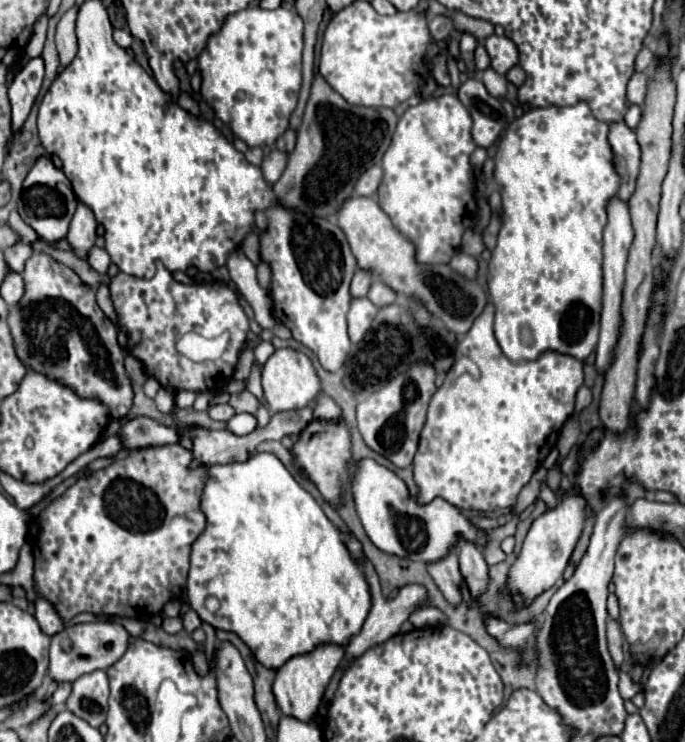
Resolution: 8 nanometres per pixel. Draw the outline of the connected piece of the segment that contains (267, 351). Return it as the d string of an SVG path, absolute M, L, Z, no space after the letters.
M261 341L257 347L255 347L255 361L263 367L265 363L267 363L267 359L273 355L273 351L275 351L275 347L273 347L273 343L267 343L267 341Z

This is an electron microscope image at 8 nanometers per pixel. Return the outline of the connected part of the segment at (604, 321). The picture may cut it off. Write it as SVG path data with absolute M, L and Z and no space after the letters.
M613 199L607 205L607 227L603 231L603 311L601 311L601 333L597 341L597 357L595 357L595 369L599 375L607 373L607 363L611 363L611 351L615 351L615 343L619 341L619 323L623 323L621 317L621 303L623 303L623 285L625 285L625 265L627 265L627 253L633 243L633 227L629 219L629 207Z

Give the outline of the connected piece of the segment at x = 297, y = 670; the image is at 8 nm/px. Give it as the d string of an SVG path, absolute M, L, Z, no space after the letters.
M321 645L307 655L289 659L277 671L277 677L273 681L273 695L275 695L275 703L281 709L281 713L287 717L305 721L305 723L313 721L319 711L319 705L323 701L325 689L327 689L333 673L337 671L337 667L343 663L343 659L345 659L345 651L337 645Z

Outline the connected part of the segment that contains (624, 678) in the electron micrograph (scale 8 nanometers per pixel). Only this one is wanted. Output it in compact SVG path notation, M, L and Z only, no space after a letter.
M621 673L621 681L619 681L619 693L621 697L627 701L627 699L633 699L635 693L641 691L641 683L633 681L629 673Z

